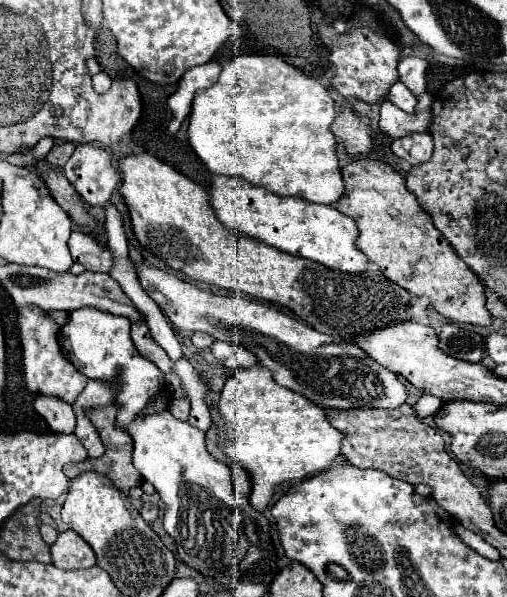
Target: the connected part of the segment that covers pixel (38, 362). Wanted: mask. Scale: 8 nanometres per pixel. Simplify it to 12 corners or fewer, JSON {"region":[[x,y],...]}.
{"region":[[21,306],[31,394],[73,404],[87,376],[59,352],[59,324]]}

